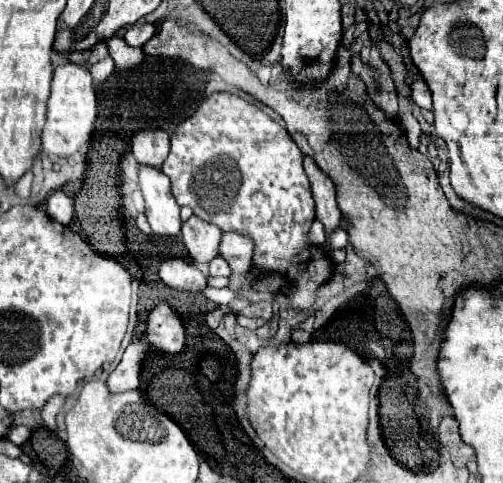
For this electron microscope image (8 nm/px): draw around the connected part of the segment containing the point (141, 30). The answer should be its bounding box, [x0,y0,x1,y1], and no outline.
[123,24,155,46]

